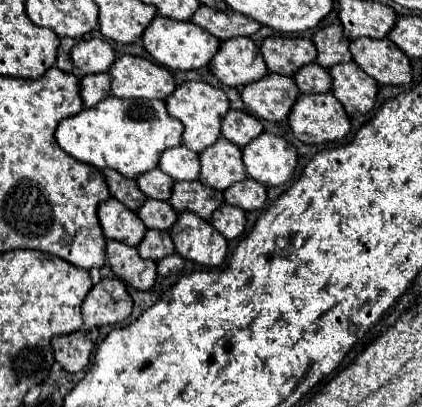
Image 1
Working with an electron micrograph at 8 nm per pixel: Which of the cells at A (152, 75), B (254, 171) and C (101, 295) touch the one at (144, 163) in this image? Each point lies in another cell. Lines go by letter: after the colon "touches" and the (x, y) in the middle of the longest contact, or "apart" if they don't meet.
A: touches (138, 97)
B: apart
C: apart

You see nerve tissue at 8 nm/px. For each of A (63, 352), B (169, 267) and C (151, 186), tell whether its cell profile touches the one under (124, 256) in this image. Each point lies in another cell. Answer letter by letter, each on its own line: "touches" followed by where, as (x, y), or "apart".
A: apart
B: touches (156, 270)
C: apart

